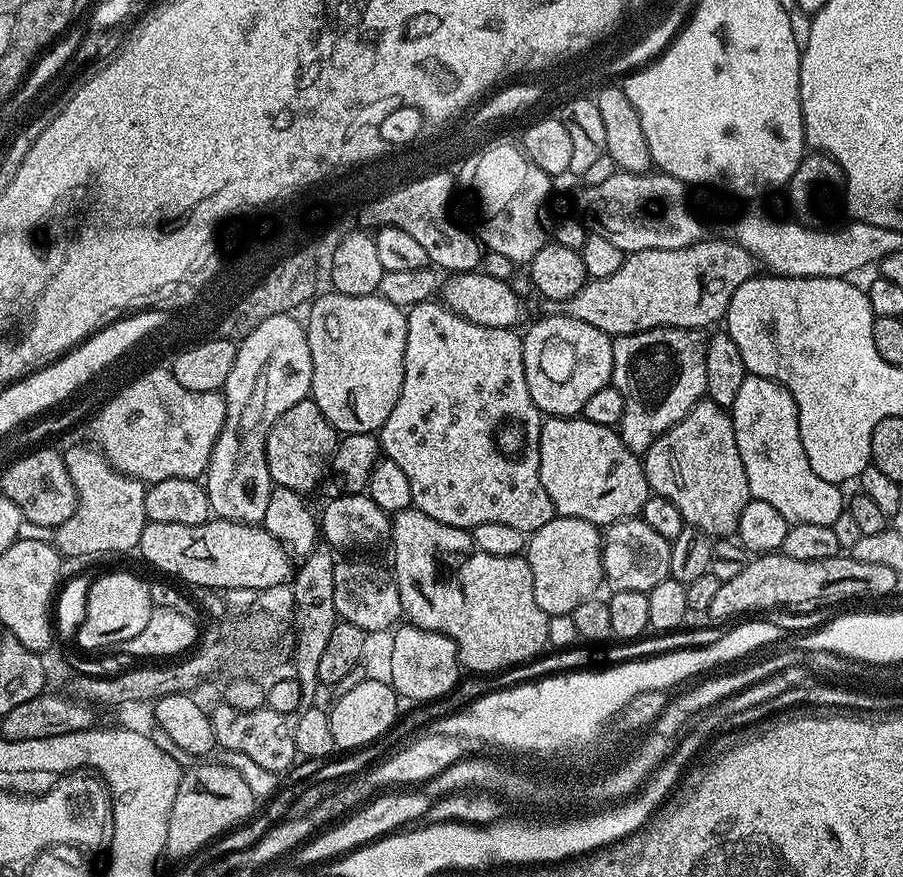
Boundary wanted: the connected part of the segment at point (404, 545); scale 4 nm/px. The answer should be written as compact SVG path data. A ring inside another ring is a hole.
M415 506L395 513L390 520L390 544L392 548L392 564L398 594L400 595L401 613L417 628L425 628L431 632L442 634L450 638L456 644L456 652L460 655L461 665L472 674L499 674L515 665L527 664L530 660L535 660L549 647L548 642L548 615L538 606L538 601L534 598L534 574L530 574L530 566L523 555L518 556L499 556L498 554L486 554L485 552L474 551L471 531L467 528L455 528L446 526L430 514L418 510Z

